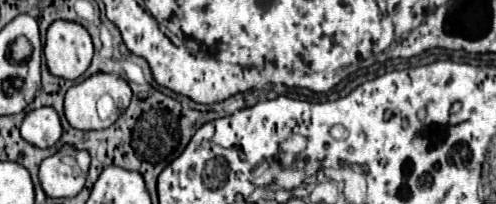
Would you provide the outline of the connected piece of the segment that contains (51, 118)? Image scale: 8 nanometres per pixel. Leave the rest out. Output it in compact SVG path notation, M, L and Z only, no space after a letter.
M41 106L31 110L21 124L21 136L39 148L53 146L61 138L61 122L51 106Z

